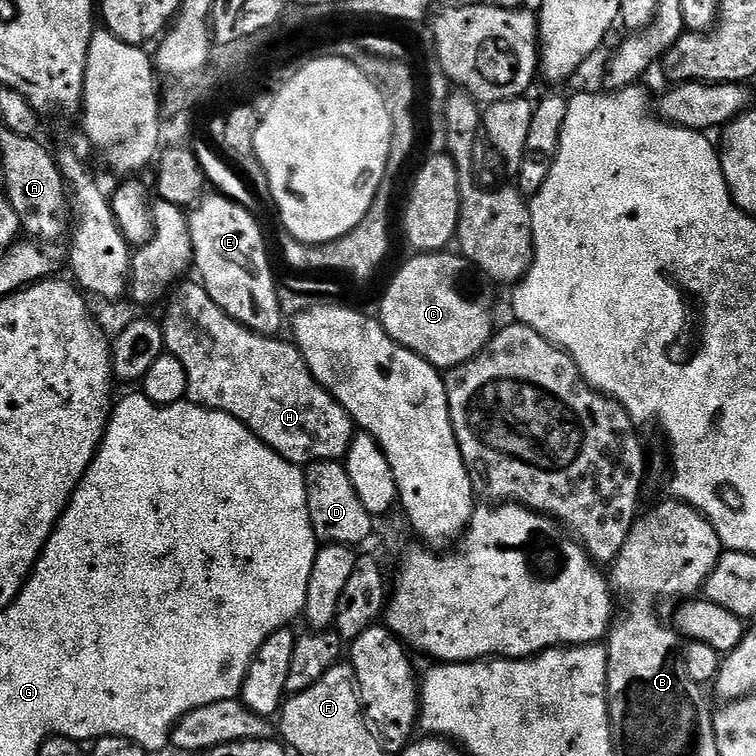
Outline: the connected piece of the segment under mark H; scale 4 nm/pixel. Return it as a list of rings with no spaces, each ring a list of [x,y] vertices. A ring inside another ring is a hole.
[[[199,282],[188,283],[181,283],[167,297],[166,305],[168,304],[168,309],[164,312],[164,320],[162,319],[164,347],[167,355],[178,358],[178,362],[182,362],[182,367],[186,369],[186,382],[188,383],[187,399],[191,403],[197,404],[200,408],[213,408],[215,412],[224,412],[226,415],[234,417],[238,422],[245,424],[266,446],[270,446],[279,456],[286,458],[290,463],[297,466],[307,466],[319,460],[343,461],[348,455],[348,447],[352,445],[354,435],[352,415],[313,378],[311,370],[308,369],[304,361],[304,355],[296,347],[295,343],[289,342],[287,339],[284,341],[284,338],[259,336],[258,333],[251,332],[249,328],[242,326],[234,318],[230,318],[230,314],[226,314],[226,310],[222,310],[222,306],[218,306],[218,302],[214,302],[214,298],[210,298],[210,294],[203,284]]]

